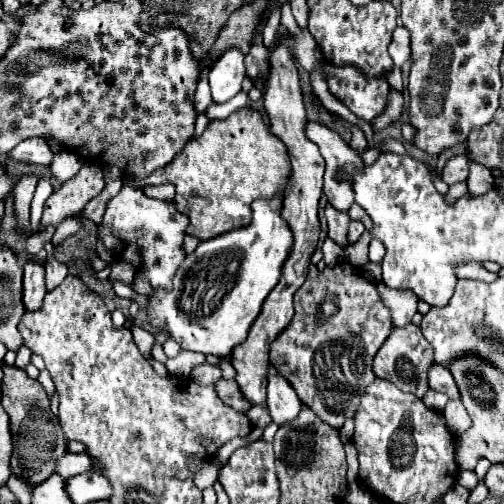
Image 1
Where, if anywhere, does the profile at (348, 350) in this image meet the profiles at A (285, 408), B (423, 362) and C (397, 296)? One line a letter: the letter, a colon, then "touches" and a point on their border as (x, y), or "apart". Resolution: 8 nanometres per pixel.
A: touches (287, 381)
B: touches (376, 353)
C: touches (383, 303)

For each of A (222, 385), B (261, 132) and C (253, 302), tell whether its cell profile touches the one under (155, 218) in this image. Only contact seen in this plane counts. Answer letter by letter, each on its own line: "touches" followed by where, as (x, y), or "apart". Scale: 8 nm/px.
A: apart
B: touches (183, 213)
C: touches (172, 279)

